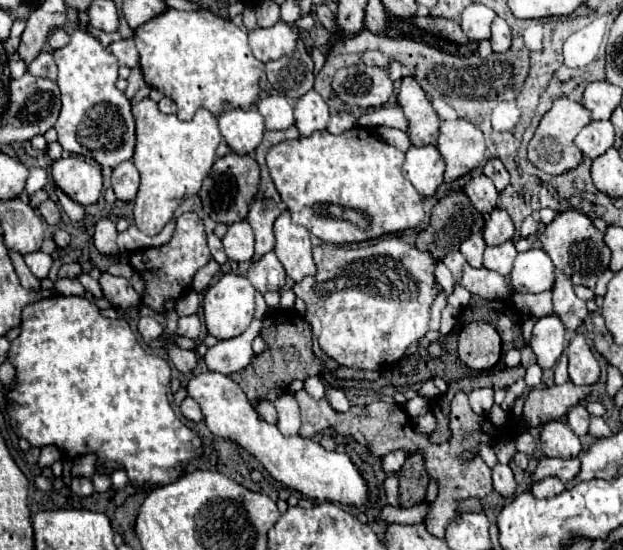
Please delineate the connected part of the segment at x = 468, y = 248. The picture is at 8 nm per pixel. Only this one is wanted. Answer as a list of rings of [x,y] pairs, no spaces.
[[[473,233],[461,243],[461,253],[465,255],[467,263],[471,267],[483,267],[483,249],[485,249],[485,239],[481,233]]]

